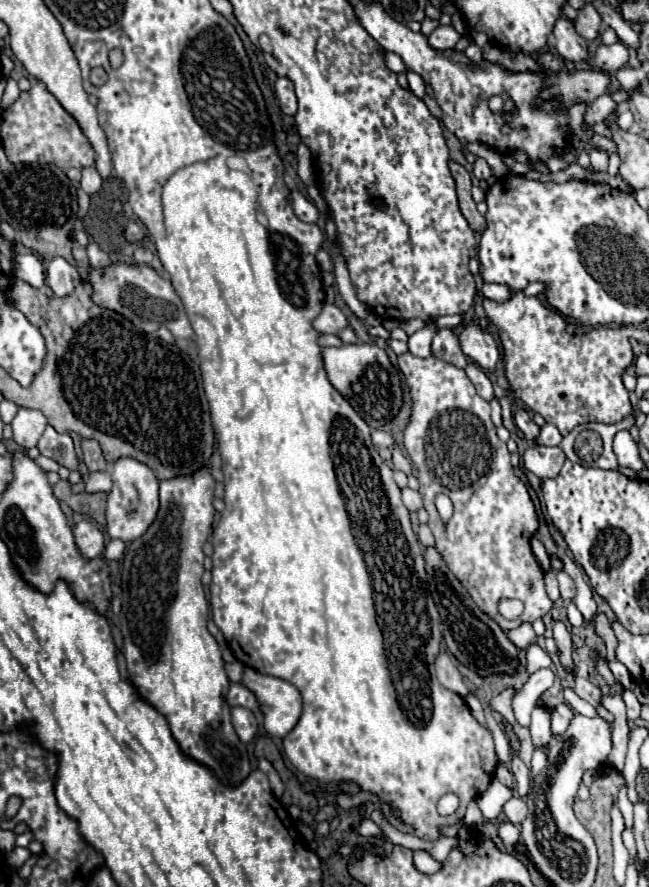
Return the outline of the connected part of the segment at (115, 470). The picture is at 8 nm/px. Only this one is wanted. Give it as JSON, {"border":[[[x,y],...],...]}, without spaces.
{"border":[[[134,458],[116,460],[112,466],[112,490],[108,492],[108,504],[106,504],[106,520],[108,520],[106,530],[110,538],[120,538],[126,544],[134,542],[156,520],[158,508],[160,508],[160,498],[158,498],[158,480],[154,472]]]}

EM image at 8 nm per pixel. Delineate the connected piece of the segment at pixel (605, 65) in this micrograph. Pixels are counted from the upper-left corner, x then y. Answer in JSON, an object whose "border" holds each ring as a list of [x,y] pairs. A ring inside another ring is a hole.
{"border":[[[616,42],[612,46],[598,46],[596,50],[596,56],[594,56],[594,62],[600,70],[604,70],[606,74],[614,76],[620,68],[626,66],[628,62],[628,48],[622,44],[622,42]]]}

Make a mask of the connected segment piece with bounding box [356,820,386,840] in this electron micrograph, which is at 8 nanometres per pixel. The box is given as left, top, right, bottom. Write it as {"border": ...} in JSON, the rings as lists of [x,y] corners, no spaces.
{"border":[[[362,820],[356,830],[358,830],[358,834],[362,834],[362,836],[374,836],[374,838],[384,838],[384,840],[386,840],[386,836],[380,834],[380,828],[378,828],[372,820]]]}

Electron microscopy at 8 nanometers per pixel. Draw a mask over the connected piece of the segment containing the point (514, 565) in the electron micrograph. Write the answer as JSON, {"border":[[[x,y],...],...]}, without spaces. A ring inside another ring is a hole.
{"border":[[[404,352],[398,356],[398,368],[406,378],[412,398],[412,414],[404,428],[404,448],[418,470],[418,492],[430,514],[428,526],[434,534],[436,550],[474,598],[476,606],[504,630],[544,618],[554,604],[544,588],[544,570],[530,546],[530,538],[540,526],[536,508],[526,484],[512,470],[506,444],[496,436],[488,402],[476,394],[462,368],[434,356],[416,358]],[[436,494],[446,494],[454,504],[454,514],[444,530],[444,522],[434,506]],[[500,598],[522,600],[522,616],[518,620],[504,620],[496,608]]]}

